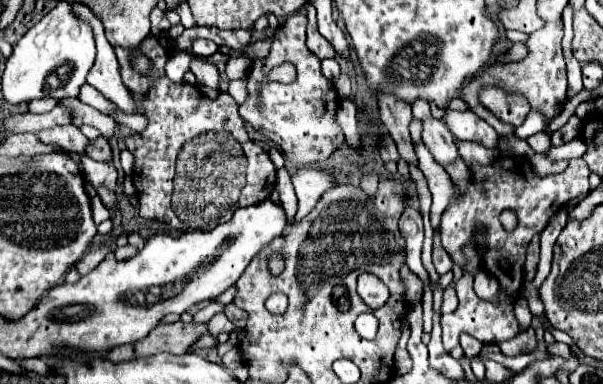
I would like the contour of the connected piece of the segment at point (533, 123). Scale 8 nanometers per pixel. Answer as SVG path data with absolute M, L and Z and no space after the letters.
M531 110L527 114L525 122L519 128L515 128L515 136L525 140L537 132L543 132L543 128L545 128L545 118L541 118L541 114L537 114L537 110Z

